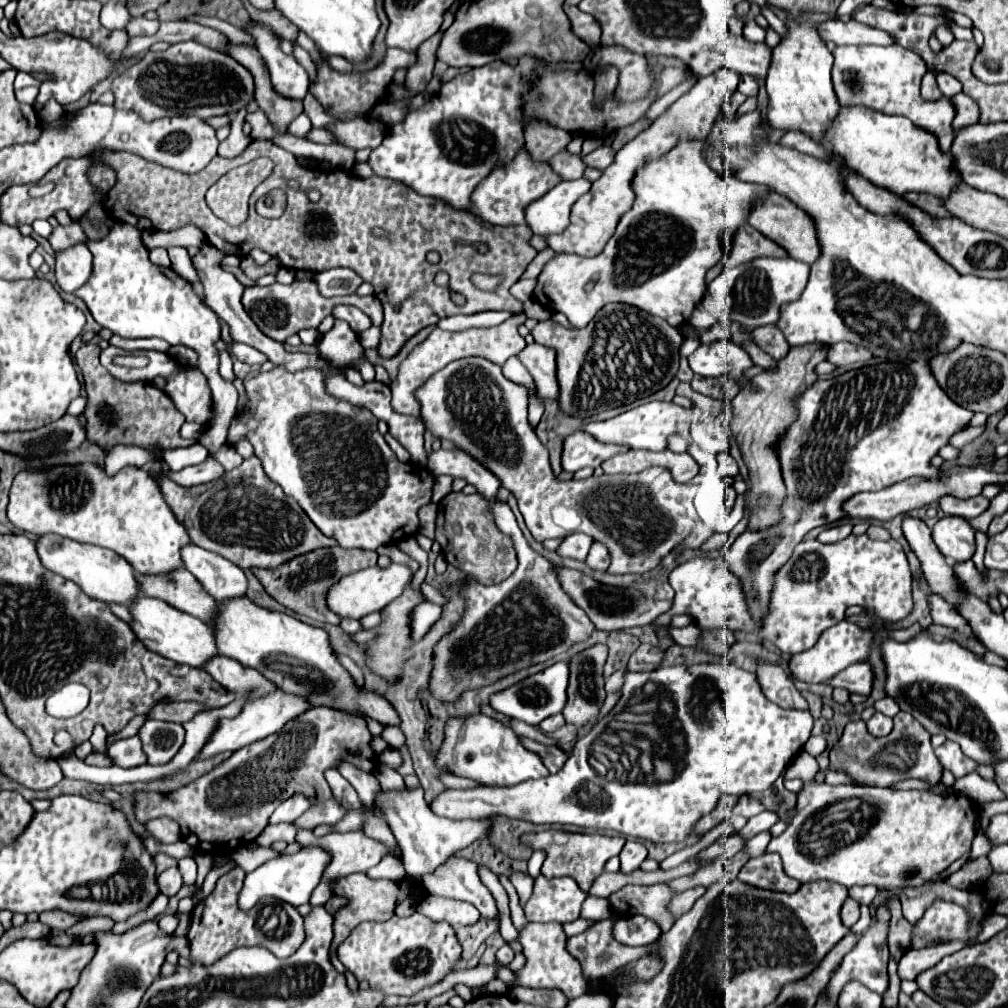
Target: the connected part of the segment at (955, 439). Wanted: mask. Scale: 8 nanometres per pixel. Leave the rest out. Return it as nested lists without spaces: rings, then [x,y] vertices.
[[[985,425],[979,427],[970,427],[952,436],[949,445],[954,446],[956,448],[961,448],[961,446],[964,446],[965,444],[970,443],[979,436],[981,436],[984,430]]]

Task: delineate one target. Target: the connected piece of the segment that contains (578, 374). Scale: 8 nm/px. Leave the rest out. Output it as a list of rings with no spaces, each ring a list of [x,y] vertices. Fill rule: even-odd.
[[[606,304],[586,328],[566,328],[554,320],[538,322],[532,330],[538,344],[556,350],[560,408],[576,418],[632,404],[646,398],[676,376],[682,334],[664,318],[630,304]],[[598,330],[598,334],[596,334]]]

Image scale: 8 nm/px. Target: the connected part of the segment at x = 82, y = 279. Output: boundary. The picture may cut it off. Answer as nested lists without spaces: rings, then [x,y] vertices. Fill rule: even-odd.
[[[86,244],[56,254],[56,282],[64,292],[76,292],[92,276],[92,254]]]

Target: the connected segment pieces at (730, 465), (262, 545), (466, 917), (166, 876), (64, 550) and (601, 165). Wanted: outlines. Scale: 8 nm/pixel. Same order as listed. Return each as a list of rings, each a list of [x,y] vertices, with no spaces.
[[[722,452],[720,456],[718,456],[718,468],[720,468],[720,472],[726,476],[736,476],[738,474],[738,466],[736,466],[736,460],[728,454],[728,452]]]
[[[256,456],[246,458],[238,468],[226,472],[222,478],[198,486],[196,498],[192,498],[190,488],[168,478],[158,478],[156,474],[154,478],[160,484],[168,506],[192,536],[192,542],[232,560],[242,570],[272,570],[304,552],[336,546],[336,540],[324,536],[296,500],[286,496],[278,484],[268,480]]]
[[[428,894],[426,902],[420,902],[416,906],[416,910],[426,914],[432,920],[444,920],[444,922],[448,922],[452,926],[474,924],[480,918],[480,912],[472,904],[442,898],[442,896],[432,896],[432,894]]]
[[[168,868],[158,876],[158,886],[160,892],[166,896],[174,896],[180,888],[182,888],[182,876],[178,872],[178,868]]]
[[[44,534],[36,542],[38,556],[46,568],[52,572],[72,580],[82,588],[84,594],[88,594],[94,600],[100,602],[116,602],[122,606],[130,606],[138,594],[140,594],[140,580],[136,578],[136,570],[128,560],[122,560],[122,556],[116,556],[116,552],[92,544],[82,544],[70,538],[62,538],[56,534]]]
[[[602,144],[602,146],[600,146],[600,148],[596,148],[594,152],[590,152],[588,156],[582,156],[582,160],[584,160],[584,164],[586,164],[586,166],[590,166],[590,168],[604,170],[604,168],[608,168],[608,166],[612,164],[614,154],[616,154],[616,152],[612,150],[612,146]]]

